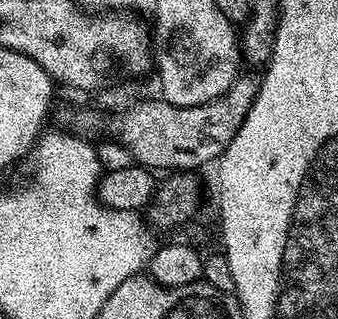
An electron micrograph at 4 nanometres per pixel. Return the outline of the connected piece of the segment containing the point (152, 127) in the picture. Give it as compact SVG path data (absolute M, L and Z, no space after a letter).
M240 74L224 96L201 106L173 106L167 100L143 100L111 120L111 132L136 165L148 170L199 170L202 164L218 161L233 142L259 93L260 77Z

